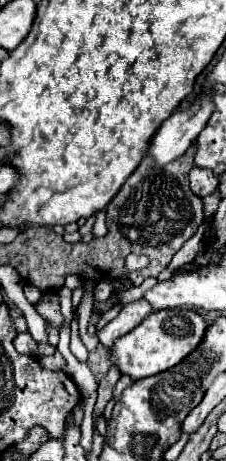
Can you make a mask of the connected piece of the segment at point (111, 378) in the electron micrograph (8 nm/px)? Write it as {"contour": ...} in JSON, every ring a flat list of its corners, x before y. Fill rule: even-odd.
{"contour":[[111,365,111,369,109,369,109,373,99,381,99,397,97,397,97,403,95,403,95,417,99,417,101,413,103,413,103,407,105,407,105,403,111,399,111,395,113,395,113,387,115,387,115,383,119,381,119,377,121,377,121,371,117,369,117,365]]}

